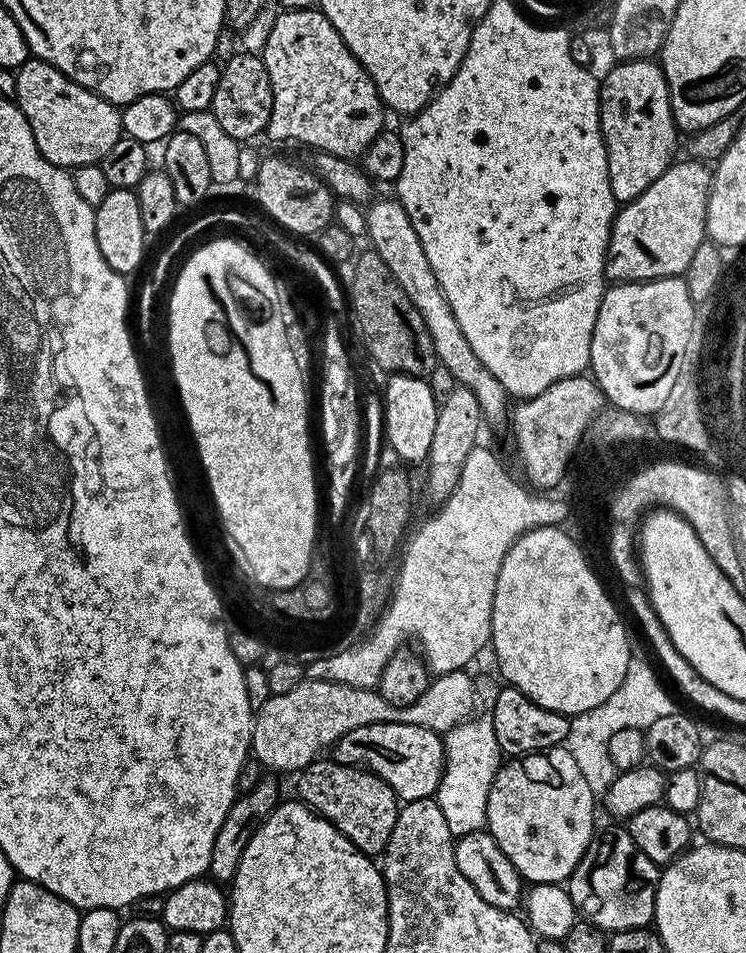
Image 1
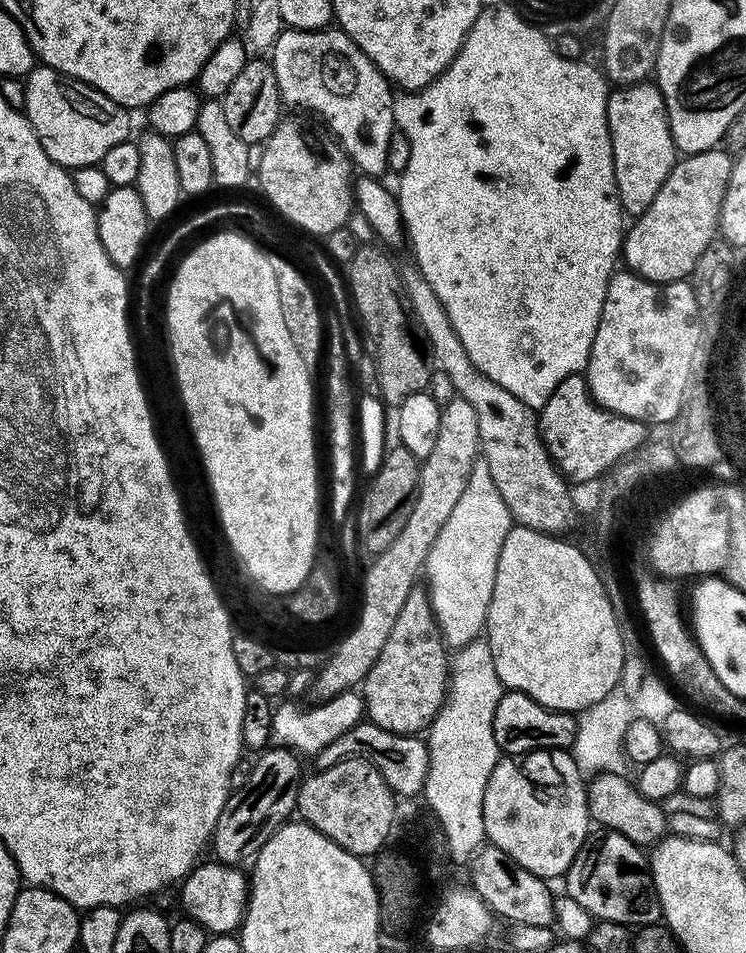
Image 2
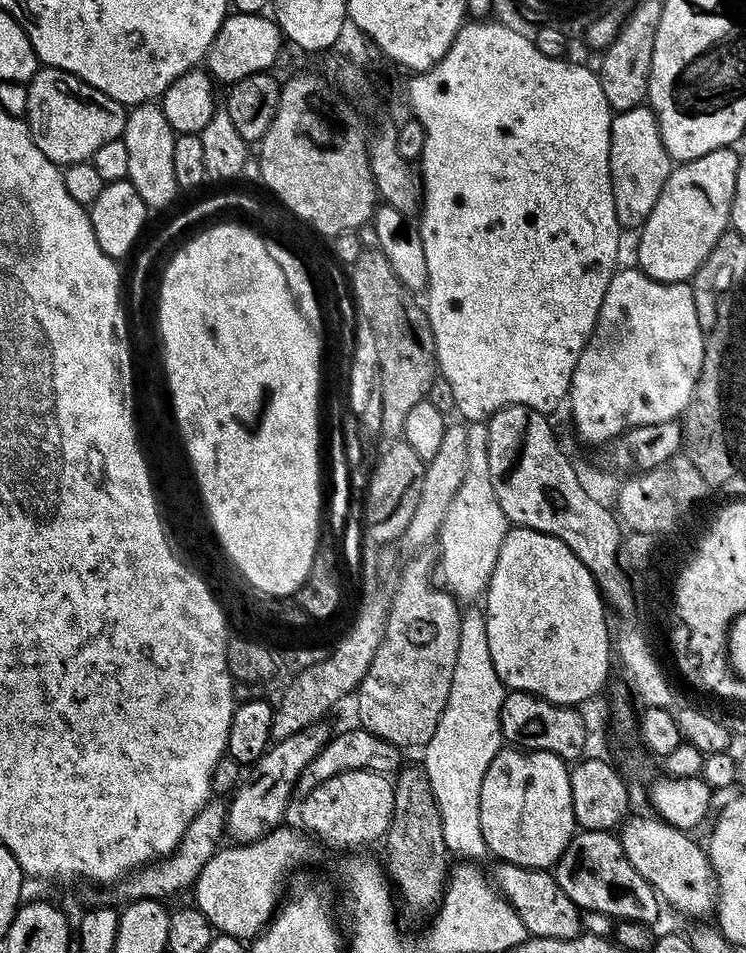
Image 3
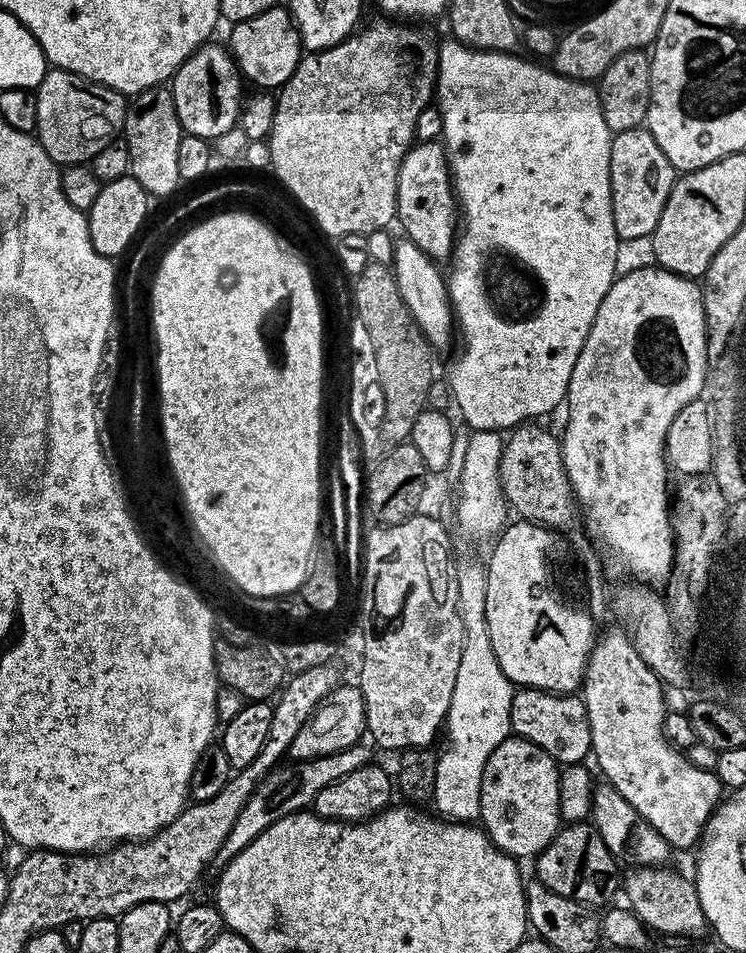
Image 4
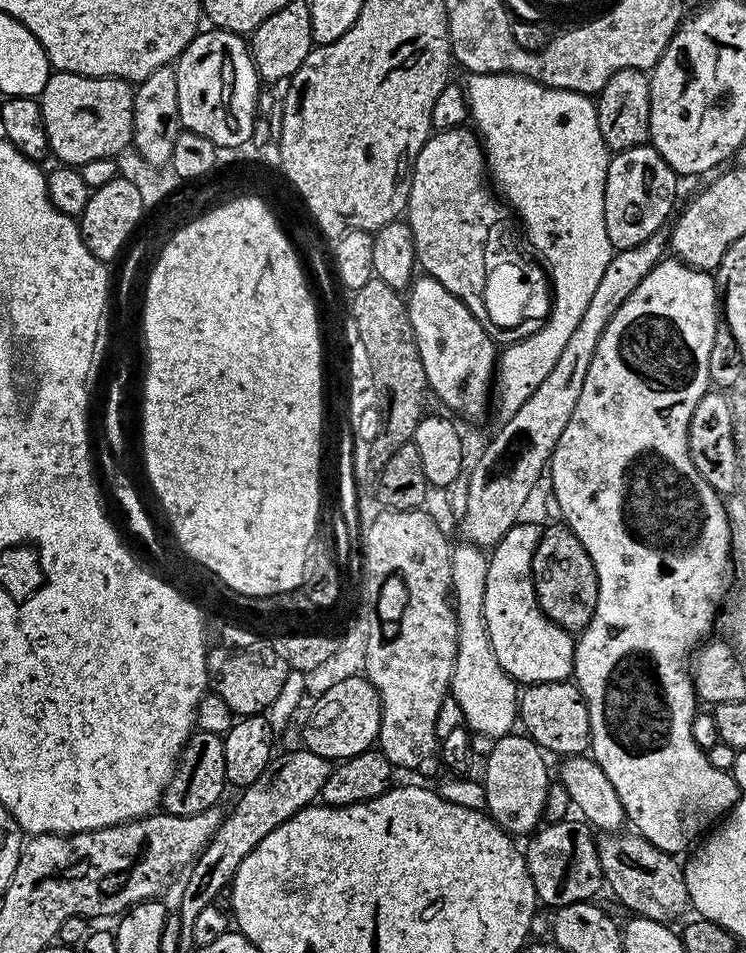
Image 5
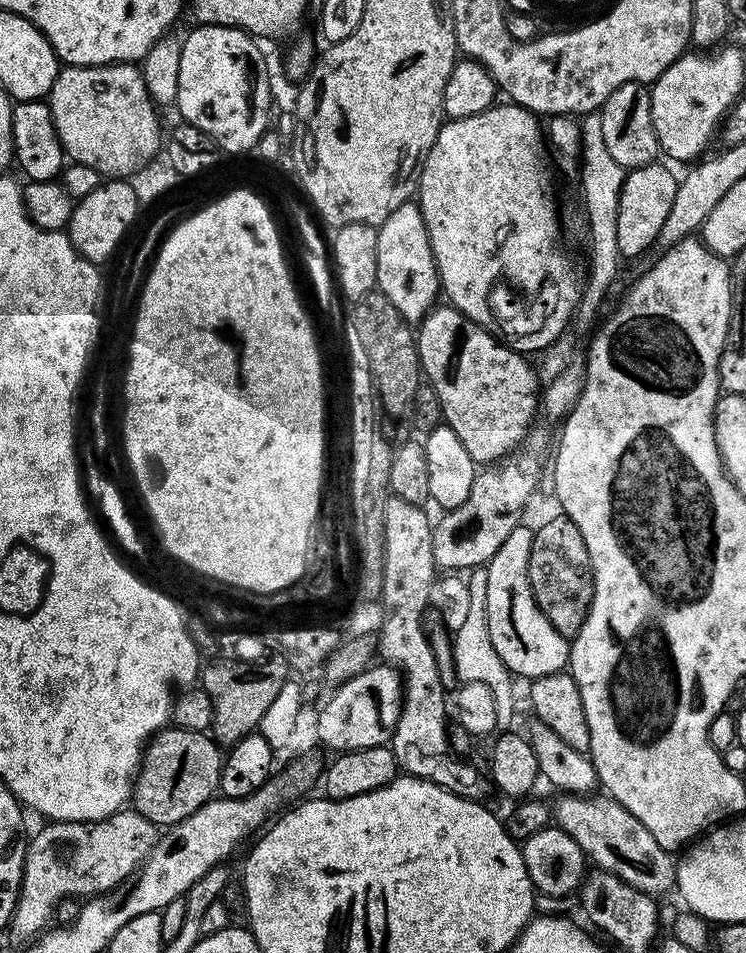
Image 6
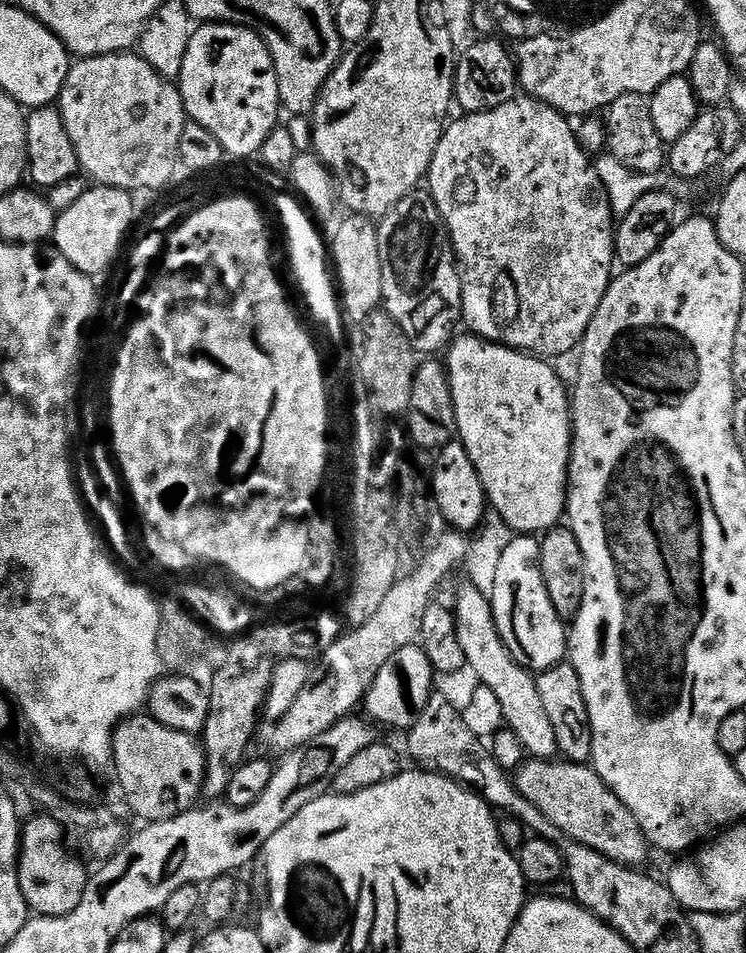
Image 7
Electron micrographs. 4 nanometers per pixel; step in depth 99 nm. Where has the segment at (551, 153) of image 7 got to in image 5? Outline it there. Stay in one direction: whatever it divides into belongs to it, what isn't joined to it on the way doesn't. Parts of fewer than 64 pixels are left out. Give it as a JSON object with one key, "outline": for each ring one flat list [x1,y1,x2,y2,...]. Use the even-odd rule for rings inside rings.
{"outline":[[471,127,451,128,449,132,433,131,422,146,416,165,412,167,412,185,408,195,406,223,412,231,419,267,427,275,433,276,439,284,446,286,446,290,450,290,454,298,458,298,466,307,475,311,480,325,487,330,493,341,499,342,504,336,504,328,496,328,496,324,492,324,492,316,479,309,484,294,484,236,488,236,488,228,492,228,492,224,496,224,500,216,509,216,510,212,494,195,490,184,488,189,487,183,489,184,486,179,486,157,482,141]]}

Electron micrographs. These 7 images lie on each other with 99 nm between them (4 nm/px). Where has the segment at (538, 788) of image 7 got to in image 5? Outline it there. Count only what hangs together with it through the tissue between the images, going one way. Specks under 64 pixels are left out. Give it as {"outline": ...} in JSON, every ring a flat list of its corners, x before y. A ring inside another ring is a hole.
{"outline":[[604,834,596,841,605,885,629,908,629,913,651,920,672,922,689,905,683,865,670,852,658,850,645,836]]}

